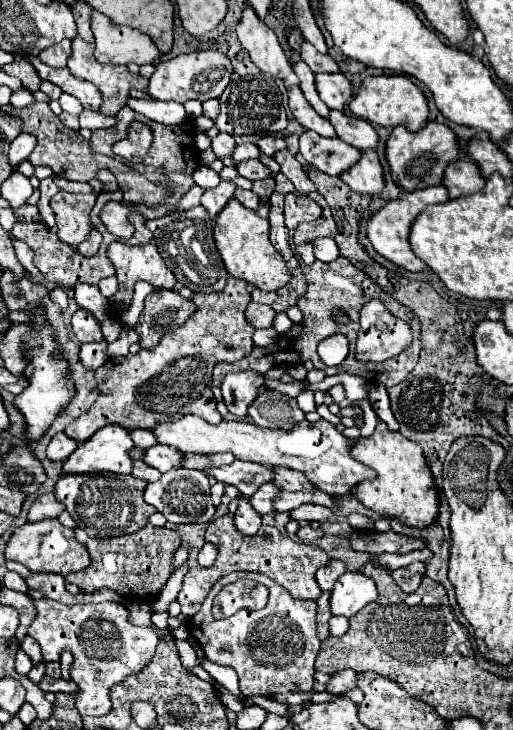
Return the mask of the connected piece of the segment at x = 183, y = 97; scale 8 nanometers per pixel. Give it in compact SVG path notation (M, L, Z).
M199 50L191 54L177 56L169 62L161 62L155 70L155 74L149 78L147 86L147 96L151 100L173 100L179 104L185 104L187 100L209 100L209 98L219 98L225 86L229 84L229 78L233 74L233 66L217 50Z

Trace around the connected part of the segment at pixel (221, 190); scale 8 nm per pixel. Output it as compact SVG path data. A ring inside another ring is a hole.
M221 182L217 188L203 192L201 204L209 212L209 216L215 218L217 212L221 212L221 208L225 208L225 204L231 200L233 192L235 192L235 186L231 182Z

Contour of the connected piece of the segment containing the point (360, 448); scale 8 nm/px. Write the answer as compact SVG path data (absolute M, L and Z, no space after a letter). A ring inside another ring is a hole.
M379 420L371 438L357 440L353 444L351 456L377 472L375 480L361 482L355 488L355 496L363 506L377 514L397 518L401 524L411 528L427 528L437 520L439 494L419 444L403 438L399 432L389 432Z

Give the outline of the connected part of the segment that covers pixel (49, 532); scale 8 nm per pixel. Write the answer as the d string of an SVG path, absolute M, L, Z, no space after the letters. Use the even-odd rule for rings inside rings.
M57 518L41 520L41 522L27 522L19 528L15 528L11 540L5 548L5 558L25 564L31 572L53 572L67 576L71 572L79 572L91 564L89 552L77 542L75 532L71 528L65 528Z

